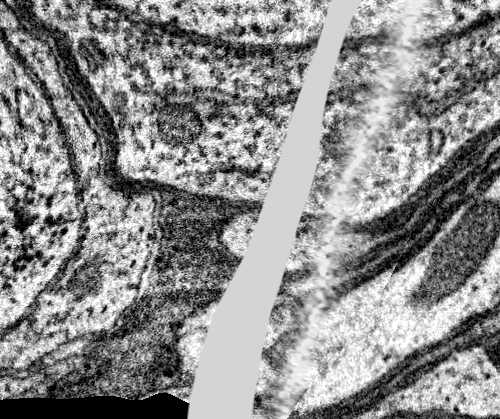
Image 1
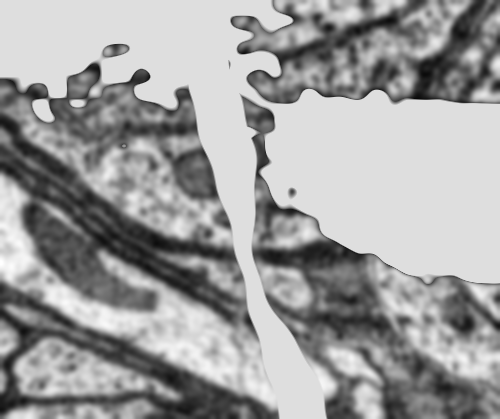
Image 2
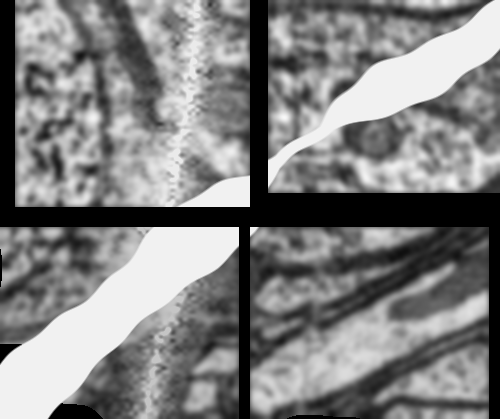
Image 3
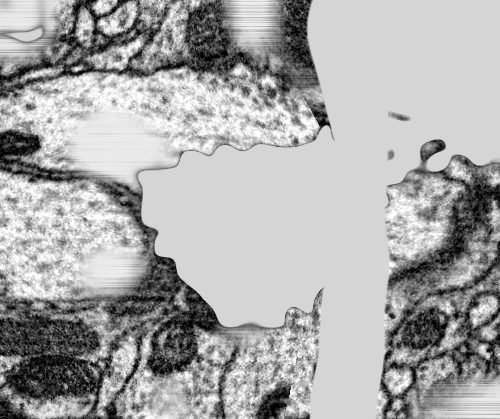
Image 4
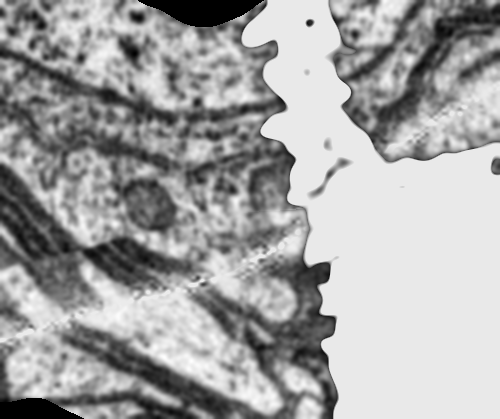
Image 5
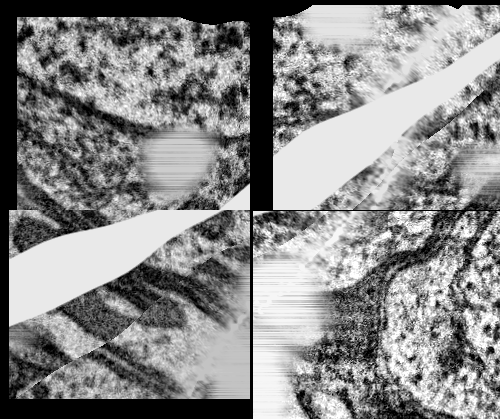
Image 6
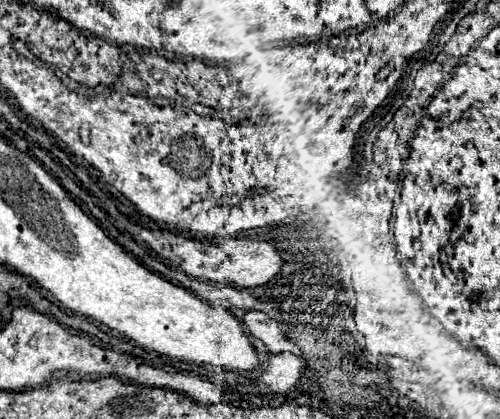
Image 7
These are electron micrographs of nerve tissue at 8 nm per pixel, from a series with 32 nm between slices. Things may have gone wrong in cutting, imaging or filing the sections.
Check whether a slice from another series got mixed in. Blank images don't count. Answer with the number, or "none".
4

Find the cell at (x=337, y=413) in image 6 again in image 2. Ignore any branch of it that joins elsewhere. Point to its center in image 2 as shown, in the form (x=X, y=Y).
(x=349, y=363)

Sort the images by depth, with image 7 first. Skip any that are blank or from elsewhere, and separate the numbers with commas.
7, 1, 5, 2, 3, 6

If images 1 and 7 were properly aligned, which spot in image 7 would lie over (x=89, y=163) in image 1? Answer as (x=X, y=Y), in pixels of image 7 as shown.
(x=388, y=155)

